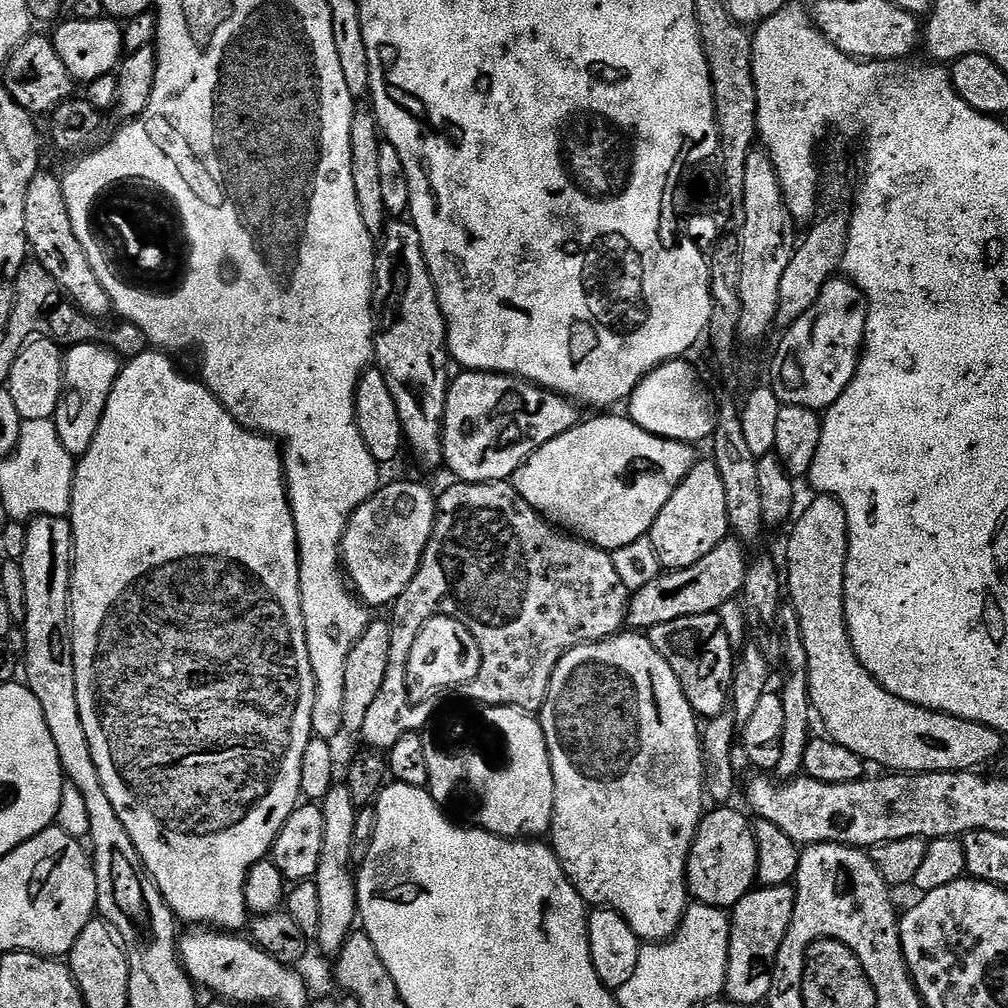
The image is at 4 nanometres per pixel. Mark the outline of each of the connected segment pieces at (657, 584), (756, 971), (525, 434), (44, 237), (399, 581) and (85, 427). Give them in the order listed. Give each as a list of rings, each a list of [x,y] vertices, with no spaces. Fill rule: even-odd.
[[[726,538],[706,558],[698,558],[694,566],[661,571],[652,582],[633,591],[628,601],[626,624],[632,630],[647,630],[674,622],[678,618],[690,618],[698,614],[717,613],[723,603],[739,597],[744,588],[746,570],[750,563],[745,545],[735,538]]]
[[[783,884],[777,888],[757,887],[748,892],[730,912],[728,965],[722,968],[722,992],[737,1006],[763,1005],[772,989],[772,971],[776,969],[778,950],[788,933],[796,905],[795,887]]]
[[[469,372],[459,373],[461,376],[451,381],[448,385],[448,397],[446,398],[446,410],[444,411],[444,464],[453,472],[457,481],[466,484],[493,484],[495,480],[507,481],[524,464],[528,457],[535,454],[538,449],[559,435],[566,434],[582,420],[581,409],[573,401],[556,392],[550,392],[547,388],[541,388],[538,384],[531,384],[528,380],[521,380],[519,376],[503,376],[500,372]]]
[[[47,170],[37,172],[34,182],[30,182],[30,190],[26,190],[26,238],[35,263],[43,266],[46,274],[58,282],[64,295],[76,307],[94,320],[103,321],[104,316],[113,315],[110,294],[102,282],[98,282],[98,274],[94,274],[94,266],[90,266],[90,258],[74,234],[66,206],[63,179]]]
[[[396,480],[393,484],[387,484],[377,488],[375,494],[366,503],[358,506],[358,510],[348,520],[340,543],[342,571],[350,581],[360,603],[372,610],[384,607],[387,609],[395,604],[402,590],[410,586],[436,525],[438,496],[435,491],[432,493],[426,485],[415,484],[412,480]]]
[[[103,343],[73,344],[67,349],[64,356],[64,390],[60,394],[54,419],[56,428],[62,434],[76,432],[77,453],[90,450],[90,442],[94,442],[94,434],[98,434],[110,390],[120,376],[121,367],[121,357]]]

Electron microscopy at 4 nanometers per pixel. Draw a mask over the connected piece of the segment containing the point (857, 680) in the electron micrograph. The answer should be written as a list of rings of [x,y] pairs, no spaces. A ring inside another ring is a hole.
[[[823,494],[815,497],[808,504],[808,509],[804,513],[795,517],[794,523],[791,525],[792,533],[788,536],[788,576],[786,572],[786,596],[790,599],[790,607],[798,614],[798,626],[800,627],[800,637],[802,638],[802,646],[806,654],[806,662],[808,663],[808,685],[810,686],[810,698],[812,699],[812,707],[815,715],[824,723],[827,739],[832,740],[838,746],[846,746],[846,750],[850,750],[854,754],[858,754],[860,759],[865,762],[873,760],[876,764],[881,764],[884,770],[895,770],[900,774],[919,774],[921,772],[966,772],[969,770],[979,769],[979,764],[987,762],[991,756],[996,756],[1003,750],[1006,744],[1005,737],[987,728],[985,724],[978,722],[970,722],[963,720],[957,716],[947,716],[944,712],[931,712],[925,708],[914,706],[910,702],[906,702],[902,698],[898,698],[894,694],[890,694],[890,690],[886,690],[876,679],[871,676],[862,666],[862,662],[858,658],[858,654],[854,654],[854,646],[848,637],[848,624],[844,621],[844,567],[846,566],[846,558],[848,557],[848,523],[846,522],[846,510],[842,510],[833,496]]]

